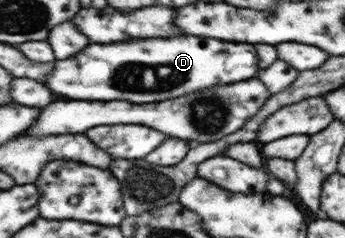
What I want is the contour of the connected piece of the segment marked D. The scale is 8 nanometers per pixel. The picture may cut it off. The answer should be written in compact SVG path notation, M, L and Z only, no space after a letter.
M172 37L172 39L142 39L132 43L90 43L80 55L66 61L56 61L54 73L48 77L48 87L52 91L80 101L130 101L130 103L156 103L192 94L214 85L244 82L257 76L259 61L255 44L206 39L206 37Z

